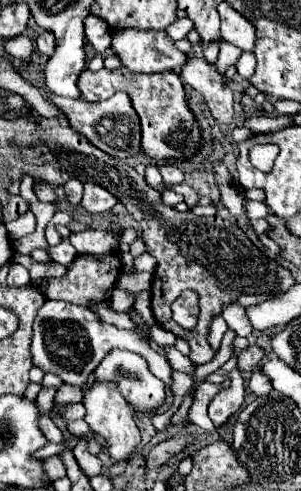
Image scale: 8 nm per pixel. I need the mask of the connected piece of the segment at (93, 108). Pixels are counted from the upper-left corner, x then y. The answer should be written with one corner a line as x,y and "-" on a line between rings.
54,93
49,95
49,99
67,115
69,125
79,135
83,135
89,143
109,153
111,157
129,159
141,153
141,125
127,93
115,93
111,99
101,101
101,103
85,103
83,99
59,97

